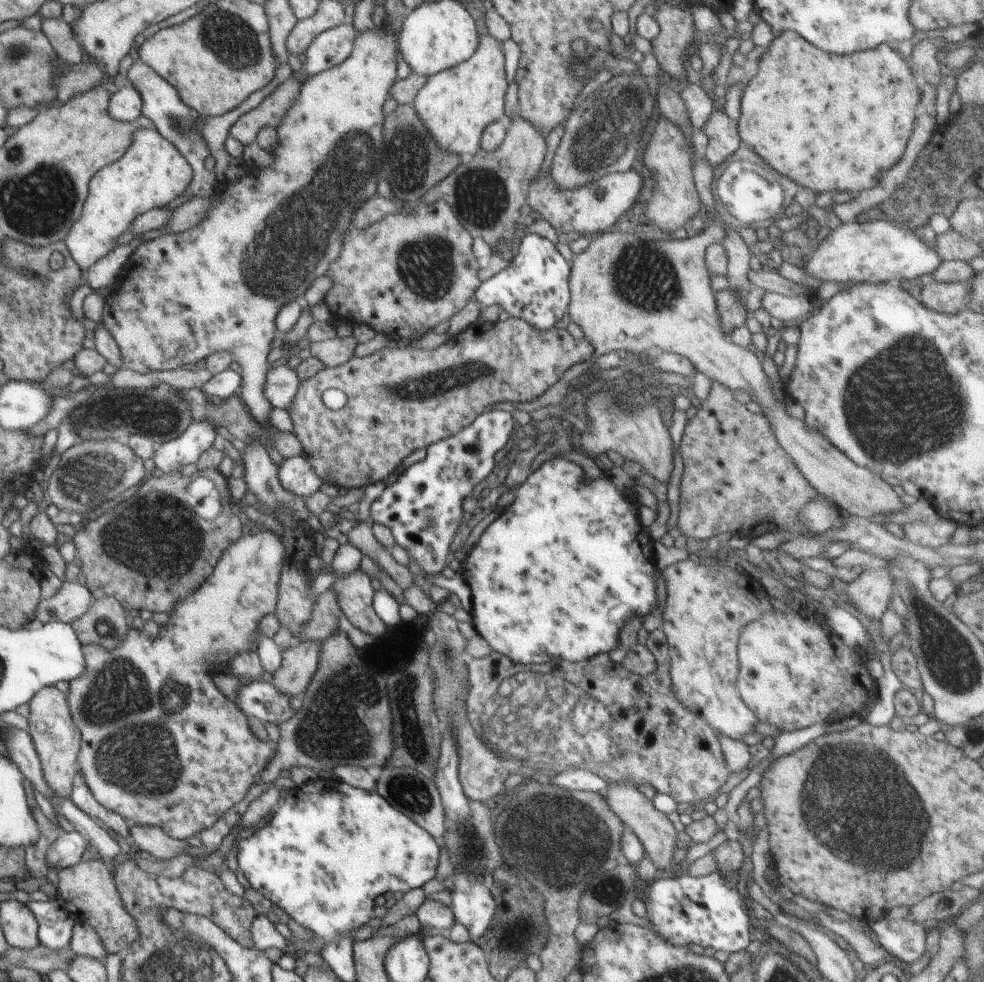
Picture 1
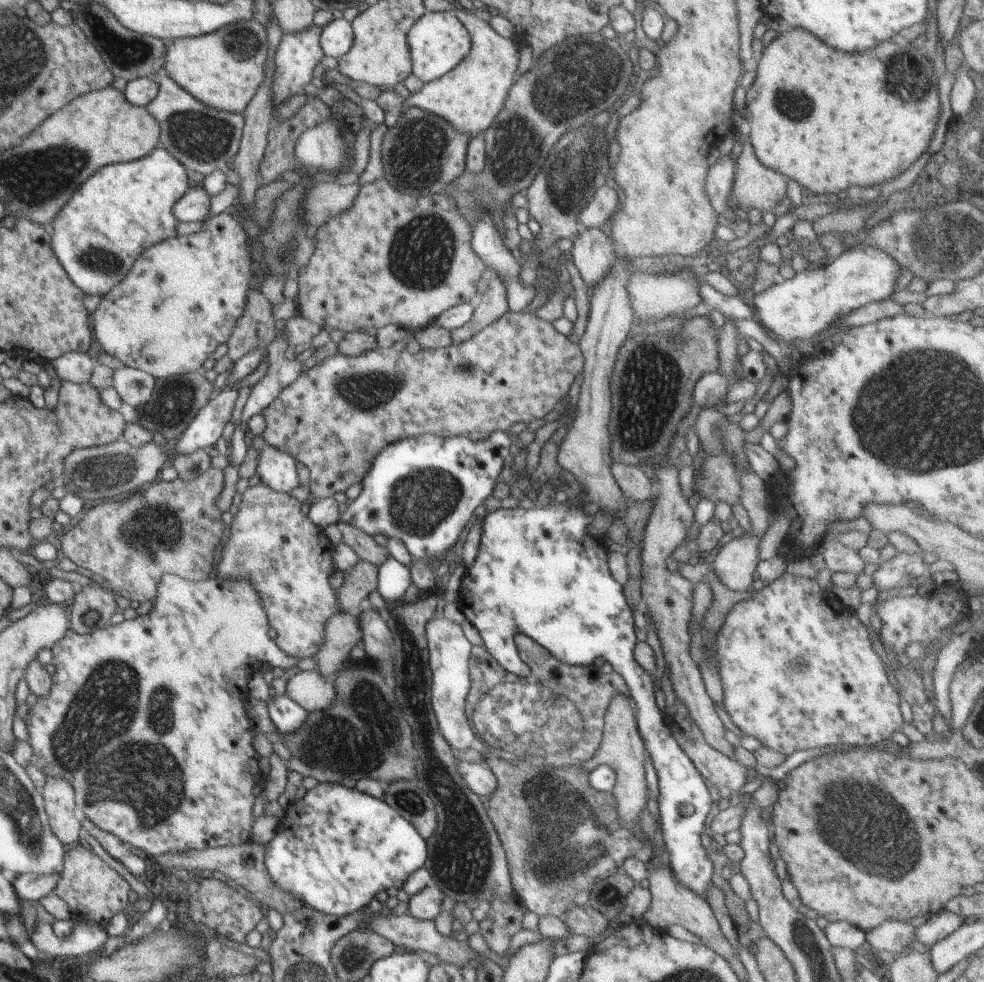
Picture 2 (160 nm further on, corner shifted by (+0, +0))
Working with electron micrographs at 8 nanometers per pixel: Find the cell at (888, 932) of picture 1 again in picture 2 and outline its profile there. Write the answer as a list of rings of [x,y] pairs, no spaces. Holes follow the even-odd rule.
[[[945,910],[929,917],[923,925],[916,927],[913,941],[922,943],[929,948],[950,936],[956,928],[960,928],[965,921],[968,921],[960,914],[950,914]]]

